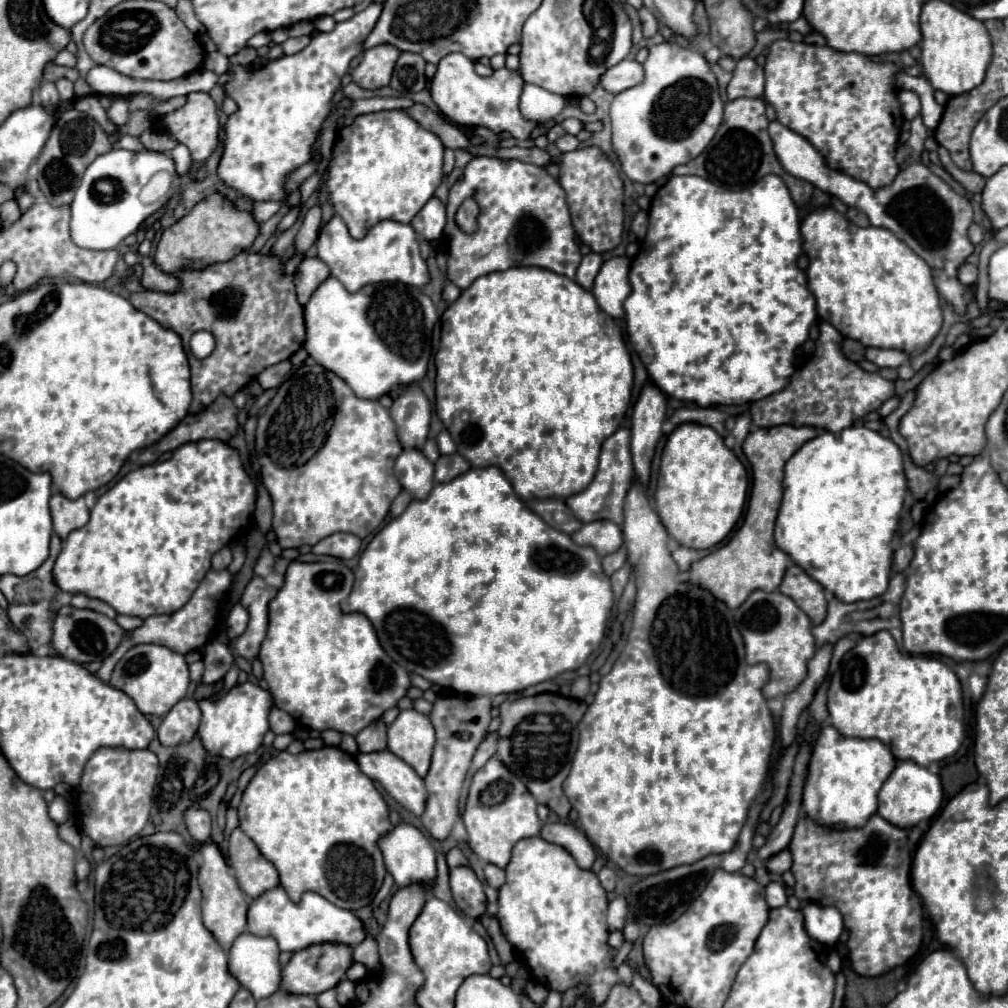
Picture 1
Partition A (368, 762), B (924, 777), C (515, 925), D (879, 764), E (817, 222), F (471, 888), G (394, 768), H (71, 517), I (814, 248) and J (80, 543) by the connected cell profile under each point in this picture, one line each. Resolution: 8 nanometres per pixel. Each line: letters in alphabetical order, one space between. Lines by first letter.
A G
B
C
D
E I
F
H
J

